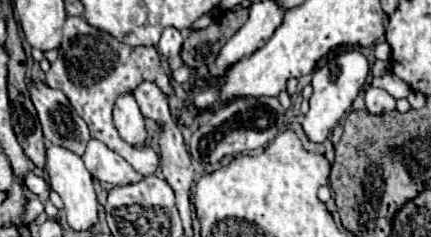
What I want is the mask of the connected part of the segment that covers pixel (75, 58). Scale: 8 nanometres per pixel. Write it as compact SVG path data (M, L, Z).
M68 16L64 22L64 38L62 38L58 52L60 52L60 56L46 72L44 82L50 88L62 90L66 94L66 98L70 100L74 110L88 124L92 138L104 142L110 150L114 150L116 154L126 158L142 176L154 174L154 170L158 166L158 154L148 146L136 148L136 146L122 142L116 126L112 124L112 108L120 94L134 92L136 86L144 80L154 82L164 94L174 92L172 84L170 84L170 76L164 72L164 68L160 64L158 50L154 46L132 48L128 44L118 42L114 36L110 36L98 28L92 28L84 18Z

